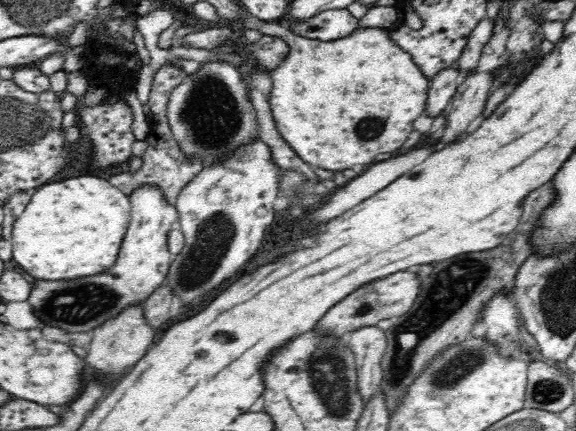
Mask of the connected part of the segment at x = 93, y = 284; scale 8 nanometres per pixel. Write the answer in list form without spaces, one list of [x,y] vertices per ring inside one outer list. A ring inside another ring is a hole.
[[[140,184],[129,194],[131,200],[131,224],[121,246],[117,264],[101,276],[69,280],[69,282],[39,282],[29,298],[35,312],[53,326],[69,332],[83,332],[99,326],[107,318],[115,316],[131,302],[146,302],[146,298],[168,278],[173,256],[168,248],[169,232],[179,223],[179,210],[169,203],[165,191],[159,185]]]

